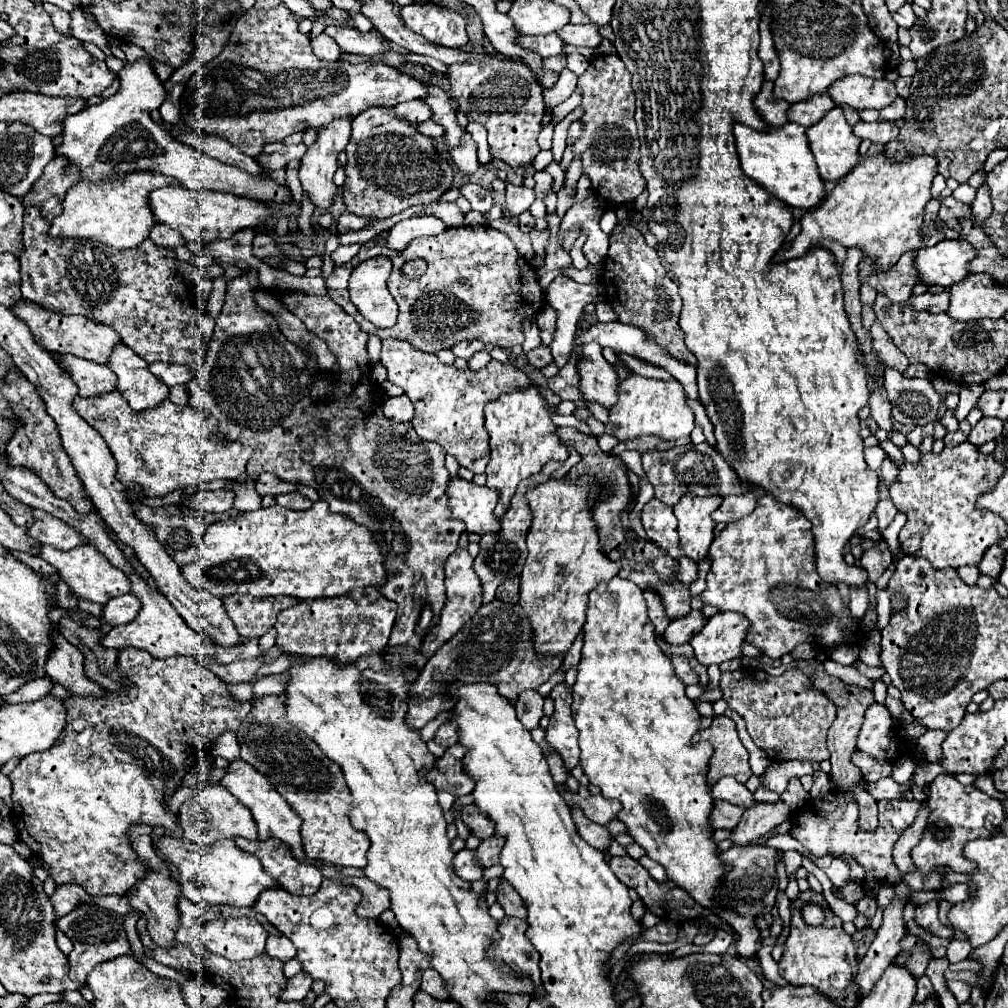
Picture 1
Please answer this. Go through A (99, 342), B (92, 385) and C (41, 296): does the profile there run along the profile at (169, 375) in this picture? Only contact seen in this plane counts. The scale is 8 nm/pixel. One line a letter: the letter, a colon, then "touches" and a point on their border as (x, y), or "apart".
A: apart
B: apart
C: touches (173, 363)

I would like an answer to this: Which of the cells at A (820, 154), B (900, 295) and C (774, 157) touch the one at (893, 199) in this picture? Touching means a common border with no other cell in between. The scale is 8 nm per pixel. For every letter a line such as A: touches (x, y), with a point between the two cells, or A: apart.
A: touches (849, 170)
B: touches (889, 266)
C: touches (818, 205)

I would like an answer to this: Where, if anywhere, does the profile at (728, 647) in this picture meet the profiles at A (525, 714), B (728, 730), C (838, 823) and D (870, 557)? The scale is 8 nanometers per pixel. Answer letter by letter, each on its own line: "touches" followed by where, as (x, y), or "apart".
A: apart
B: apart
C: apart
D: apart

